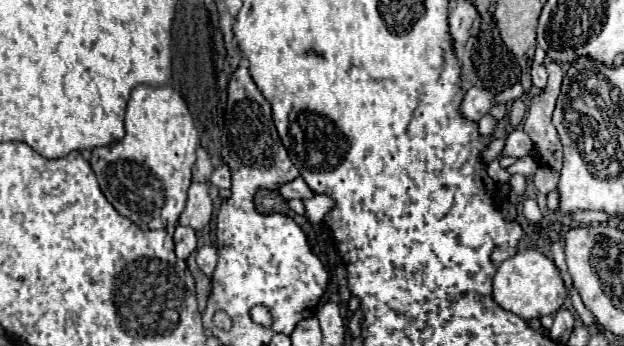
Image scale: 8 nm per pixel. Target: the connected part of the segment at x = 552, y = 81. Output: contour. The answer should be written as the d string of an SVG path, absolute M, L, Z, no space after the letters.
M550 62L546 70L548 70L548 84L540 96L532 98L528 116L524 118L524 132L532 138L538 150L540 162L554 170L560 170L562 168L562 144L552 124L552 112L554 112L554 104L562 88L564 68L556 62Z

